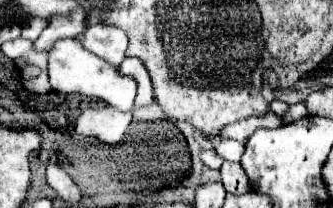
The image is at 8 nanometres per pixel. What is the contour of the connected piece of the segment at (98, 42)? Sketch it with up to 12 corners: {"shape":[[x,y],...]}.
{"shape":[[89,20],[81,42],[119,68],[125,58],[123,30]]}

